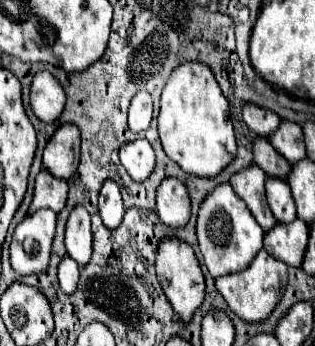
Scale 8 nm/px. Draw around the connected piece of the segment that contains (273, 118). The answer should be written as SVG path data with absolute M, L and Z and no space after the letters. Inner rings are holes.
M243 103L241 111L243 111L245 125L251 129L251 133L259 137L269 137L271 131L275 131L281 123L281 117L275 111L253 105L253 103Z

